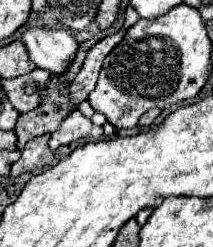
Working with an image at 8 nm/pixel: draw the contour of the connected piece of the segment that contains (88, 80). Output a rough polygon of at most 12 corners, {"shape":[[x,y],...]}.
{"shape":[[125,31],[95,43],[71,83],[71,111],[95,89],[103,59]]}

